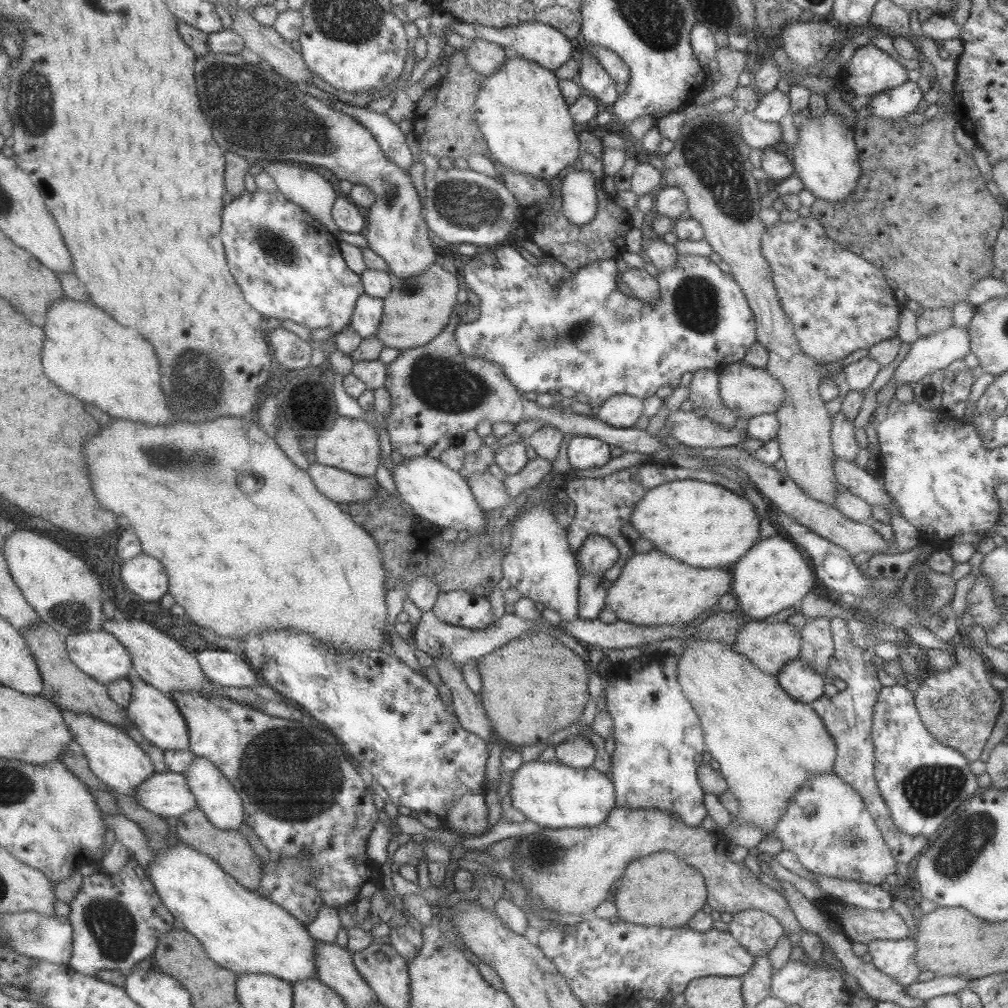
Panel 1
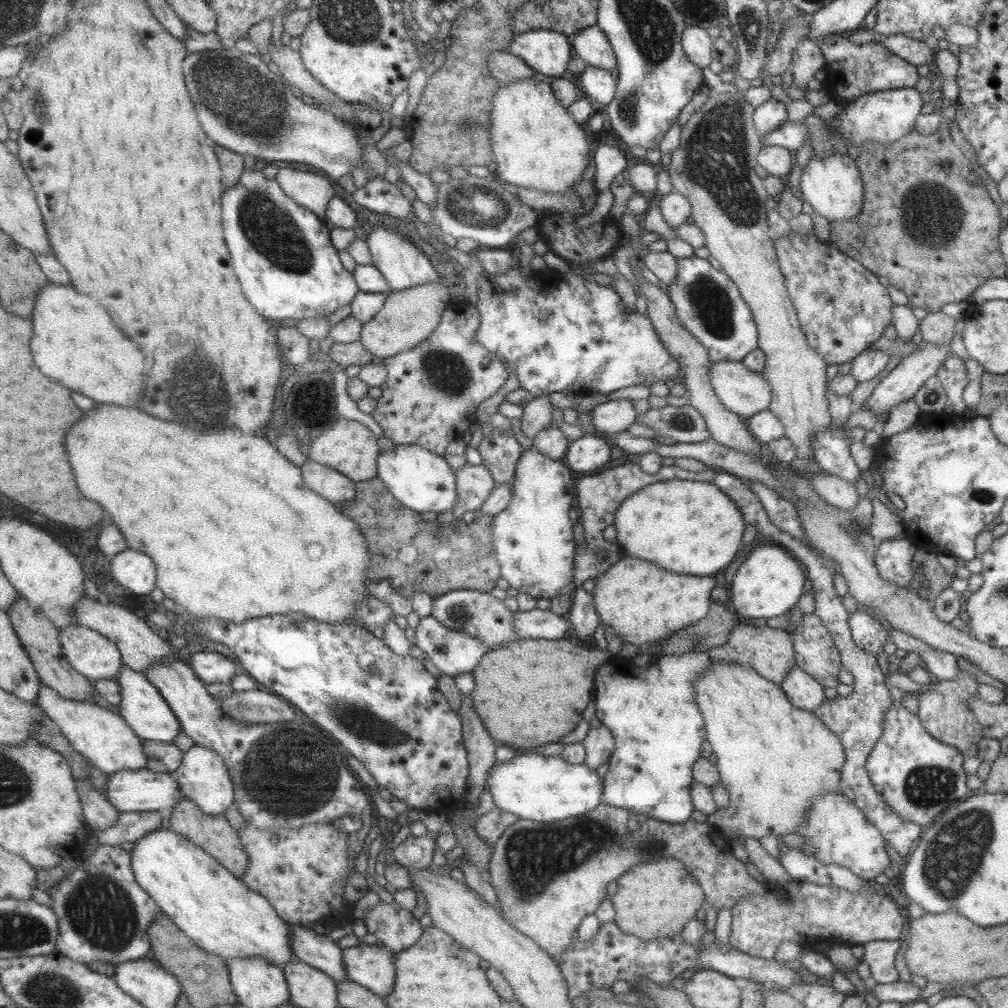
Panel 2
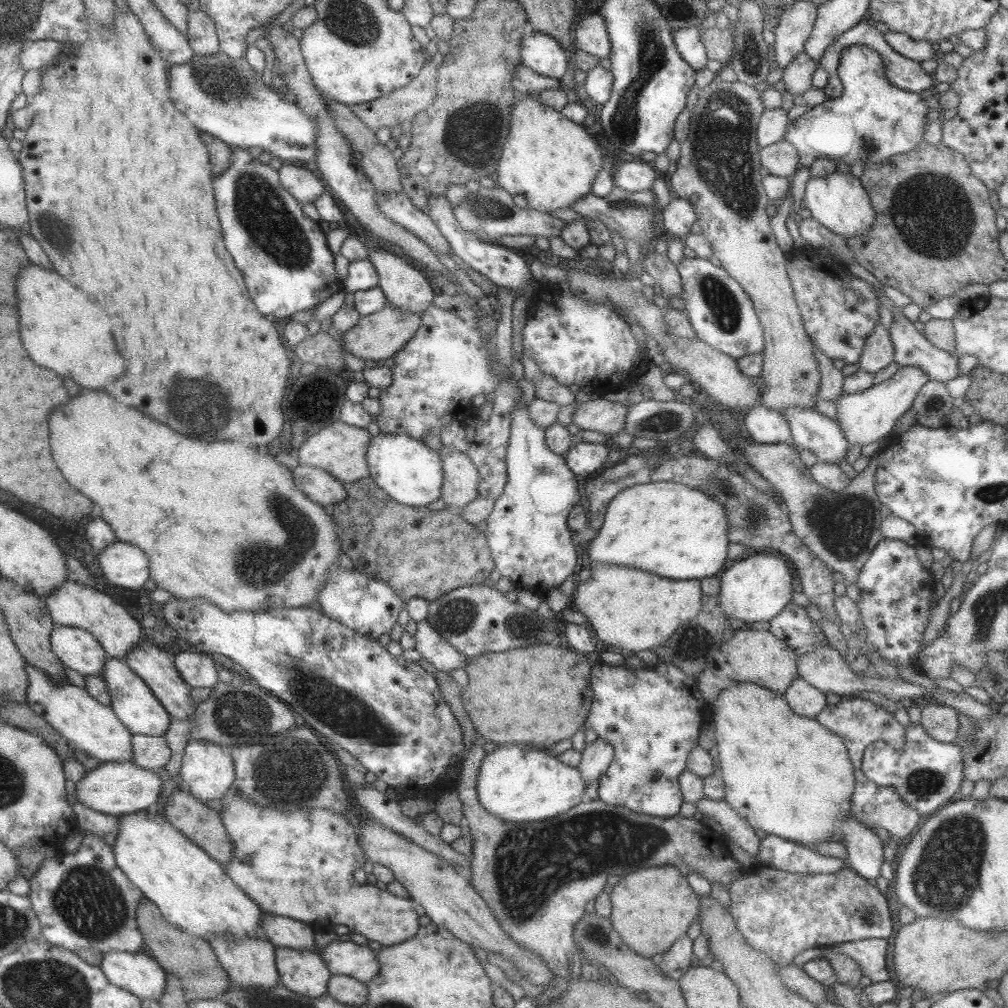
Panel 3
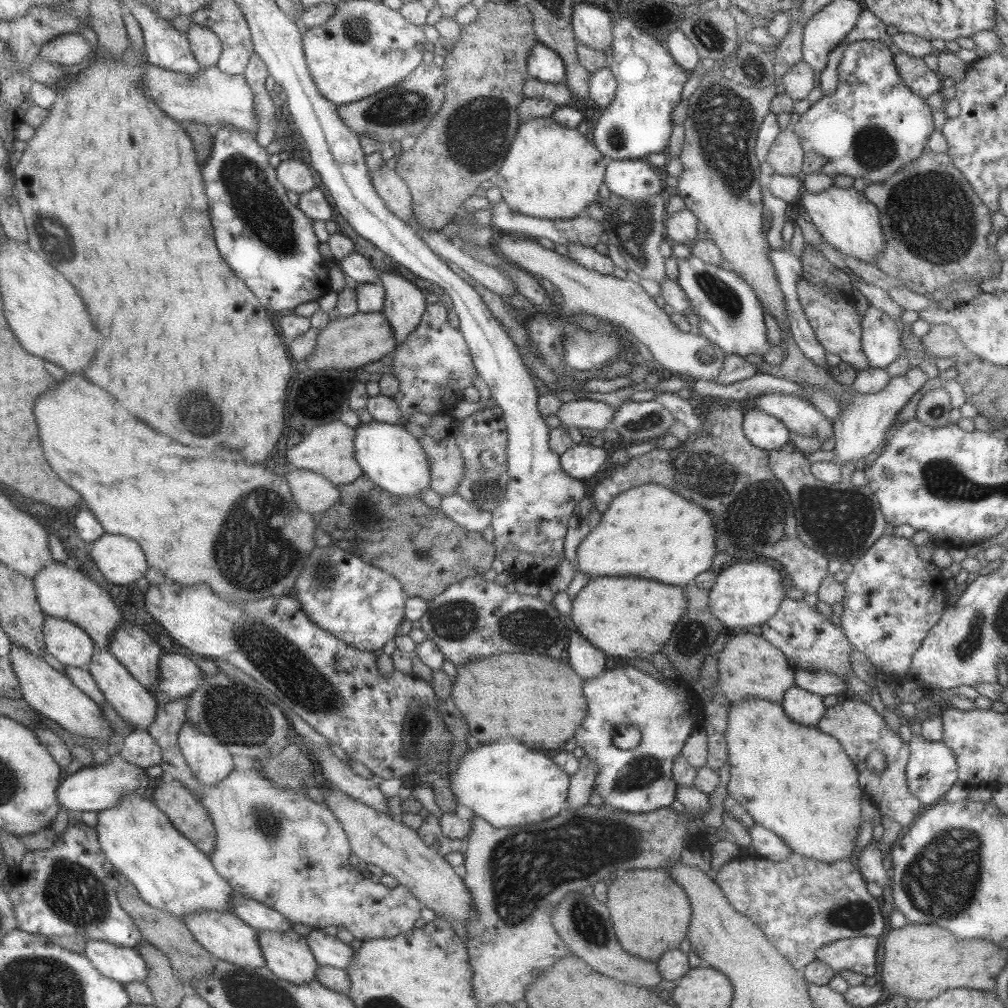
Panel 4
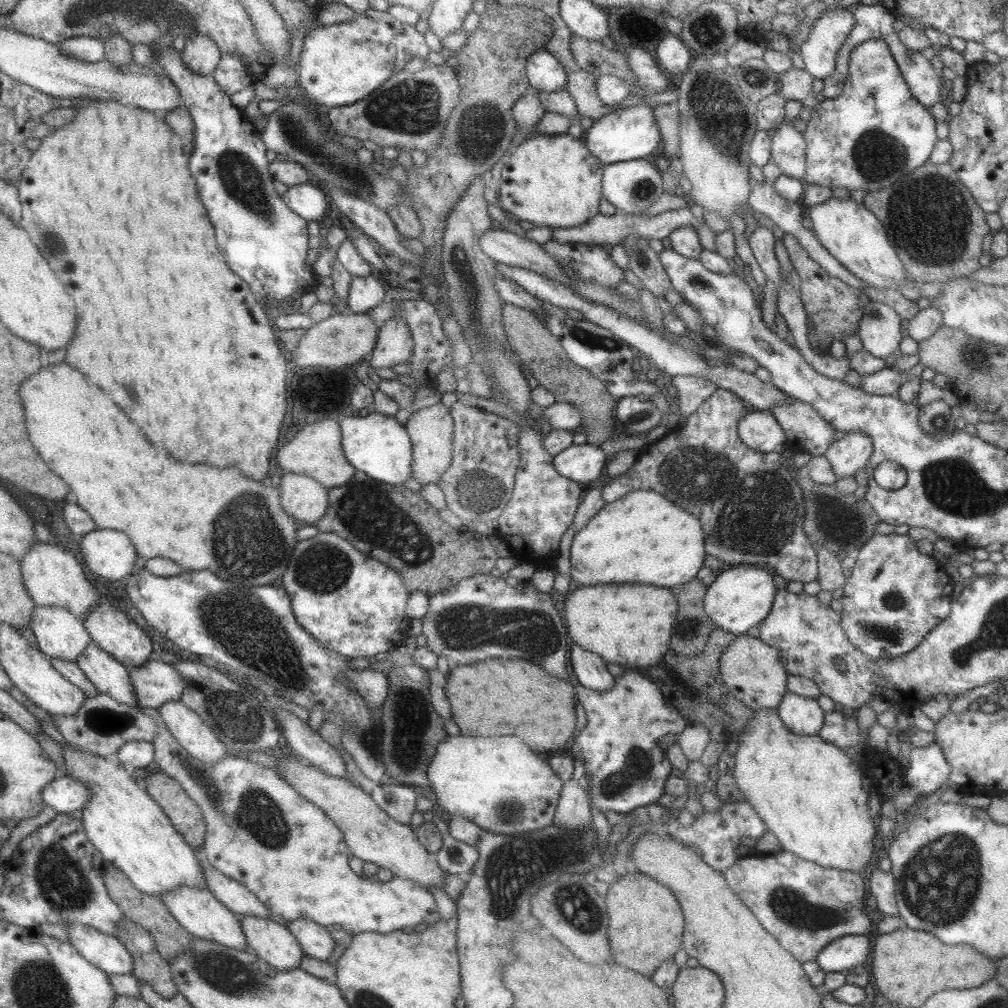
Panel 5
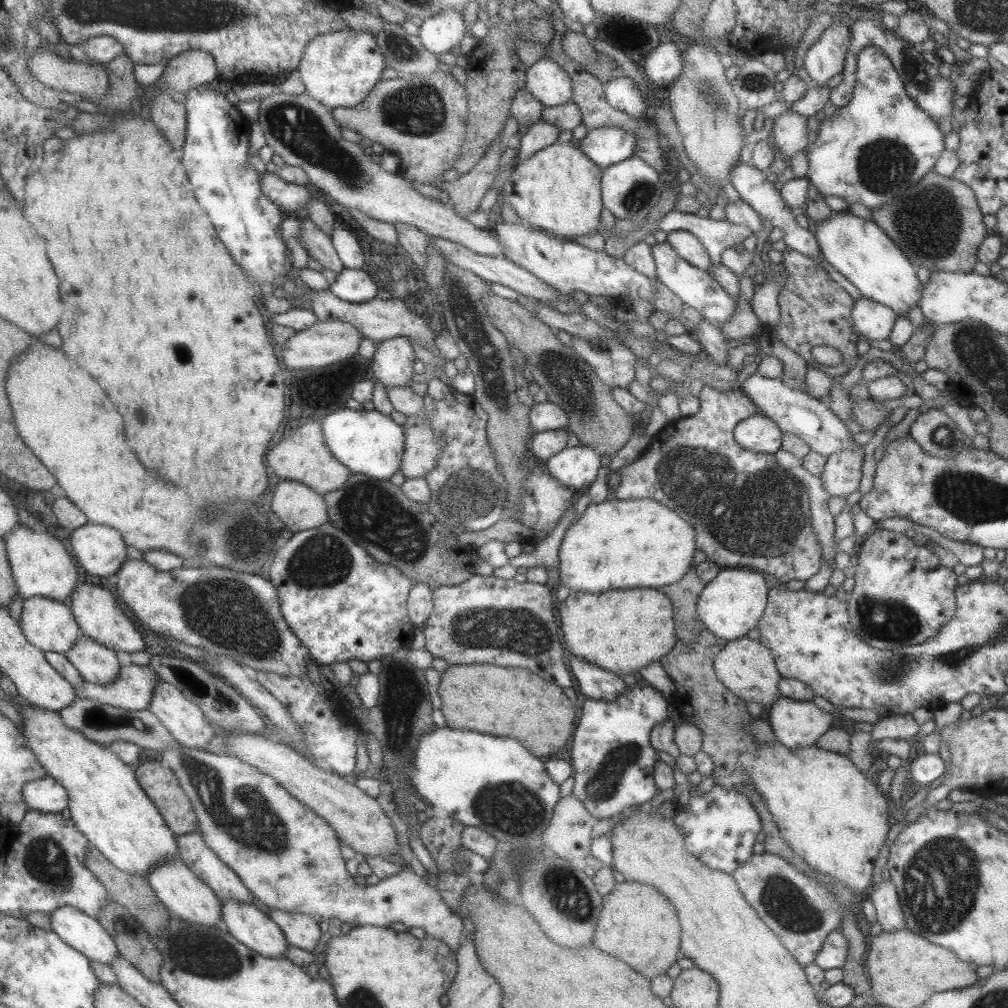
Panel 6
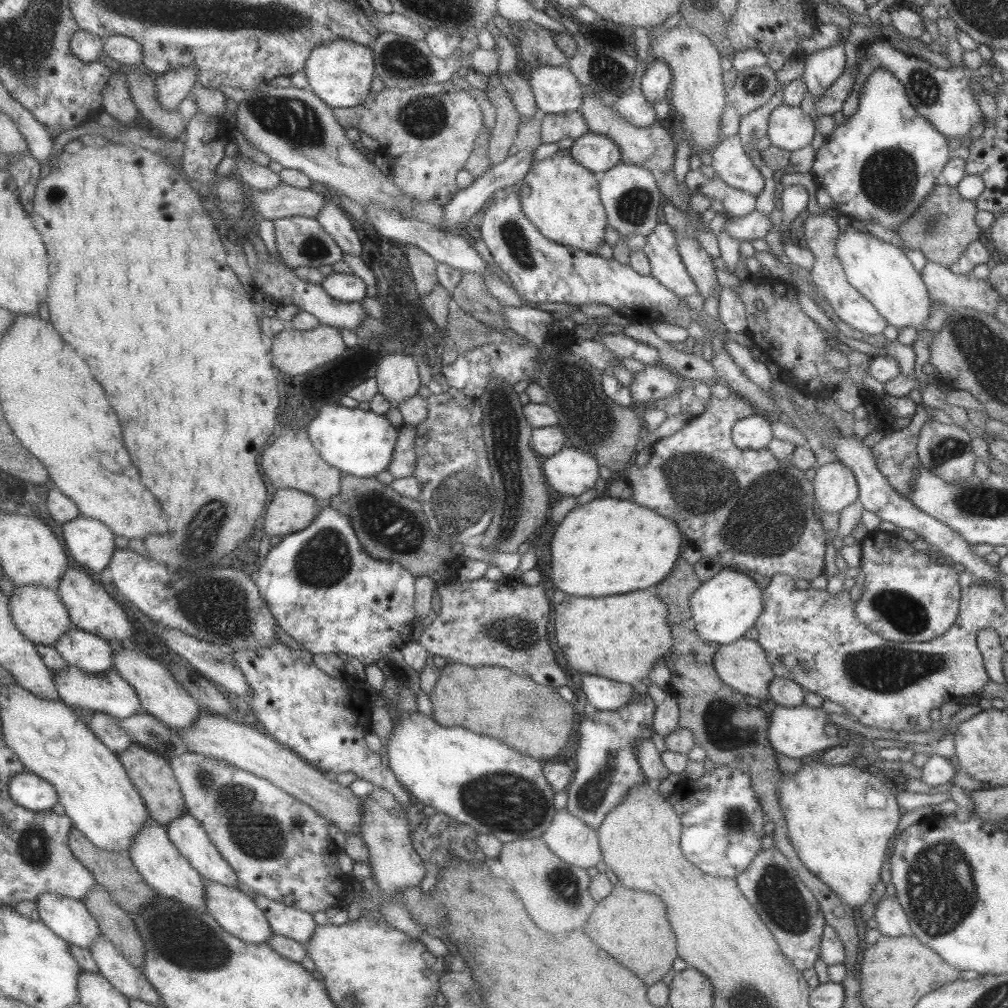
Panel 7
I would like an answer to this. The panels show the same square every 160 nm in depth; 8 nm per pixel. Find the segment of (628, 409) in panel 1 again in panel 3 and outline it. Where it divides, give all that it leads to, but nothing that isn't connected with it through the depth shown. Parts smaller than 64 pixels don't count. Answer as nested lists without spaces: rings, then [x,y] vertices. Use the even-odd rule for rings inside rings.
[[[602,394],[595,400],[575,402],[571,420],[579,429],[613,435],[623,428],[627,407]]]

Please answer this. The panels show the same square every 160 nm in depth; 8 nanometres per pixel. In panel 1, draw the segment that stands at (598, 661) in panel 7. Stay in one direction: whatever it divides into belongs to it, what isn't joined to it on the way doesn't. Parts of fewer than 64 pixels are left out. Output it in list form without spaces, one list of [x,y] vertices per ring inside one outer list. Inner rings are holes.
[[[645,552],[636,554],[622,566],[619,576],[608,583],[605,595],[605,606],[613,611],[617,621],[627,622],[637,626],[669,626],[691,623],[700,614],[705,614],[711,606],[718,604],[719,597],[729,592],[732,575],[729,568],[719,570],[713,568],[691,568],[674,558],[667,558],[663,552]]]

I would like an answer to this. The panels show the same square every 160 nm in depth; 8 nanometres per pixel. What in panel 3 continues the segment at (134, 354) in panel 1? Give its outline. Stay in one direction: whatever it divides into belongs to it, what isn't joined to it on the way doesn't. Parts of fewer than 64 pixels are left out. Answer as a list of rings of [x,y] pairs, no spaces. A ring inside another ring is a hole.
[[[31,263],[18,271],[14,285],[19,338],[27,356],[35,364],[53,370],[57,376],[71,378],[81,388],[103,388],[107,382],[113,382],[123,372],[123,360],[119,358],[109,334],[111,320],[99,306],[91,304],[89,298],[81,290],[77,290],[76,286],[61,278],[57,271],[45,270]]]

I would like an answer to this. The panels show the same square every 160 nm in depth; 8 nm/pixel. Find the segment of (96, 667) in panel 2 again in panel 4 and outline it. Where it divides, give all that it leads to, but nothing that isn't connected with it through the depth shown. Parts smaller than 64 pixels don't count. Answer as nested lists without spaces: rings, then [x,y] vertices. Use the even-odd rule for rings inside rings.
[[[45,615],[42,634],[43,645],[48,654],[64,666],[86,670],[86,664],[94,651],[91,638],[82,628],[67,620]]]

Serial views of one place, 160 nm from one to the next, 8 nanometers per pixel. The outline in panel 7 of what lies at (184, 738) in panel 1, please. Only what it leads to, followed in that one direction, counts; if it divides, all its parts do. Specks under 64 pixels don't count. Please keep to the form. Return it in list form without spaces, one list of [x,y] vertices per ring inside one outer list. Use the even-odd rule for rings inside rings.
[[[79,628],[67,630],[52,648],[57,650],[67,665],[79,668],[87,674],[101,674],[113,670],[113,651],[108,642]]]

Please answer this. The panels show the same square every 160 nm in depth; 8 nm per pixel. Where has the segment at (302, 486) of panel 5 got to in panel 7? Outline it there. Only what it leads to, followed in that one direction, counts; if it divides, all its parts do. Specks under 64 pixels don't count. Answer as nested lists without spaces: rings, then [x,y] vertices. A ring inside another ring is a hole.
[[[290,488],[276,489],[267,505],[263,532],[267,536],[285,536],[303,530],[327,499],[317,499]]]

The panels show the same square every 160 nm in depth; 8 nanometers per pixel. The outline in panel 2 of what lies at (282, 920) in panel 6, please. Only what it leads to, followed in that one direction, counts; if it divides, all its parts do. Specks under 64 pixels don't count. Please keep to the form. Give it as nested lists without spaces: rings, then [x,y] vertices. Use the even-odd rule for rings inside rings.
[[[359,942],[355,946],[342,948],[341,958],[347,979],[368,988],[381,998],[385,998],[391,992],[395,976],[394,957],[393,952],[387,947],[378,948],[375,944]]]

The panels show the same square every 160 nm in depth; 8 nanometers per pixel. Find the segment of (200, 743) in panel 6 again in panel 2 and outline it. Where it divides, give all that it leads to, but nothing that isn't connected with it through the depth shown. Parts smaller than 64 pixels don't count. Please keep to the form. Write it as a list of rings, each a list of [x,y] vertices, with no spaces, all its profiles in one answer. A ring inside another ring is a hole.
[[[191,745],[183,753],[183,758],[173,771],[172,776],[183,797],[193,801],[205,814],[223,815],[226,808],[234,802],[233,785],[227,767],[224,760],[217,756],[213,750]]]

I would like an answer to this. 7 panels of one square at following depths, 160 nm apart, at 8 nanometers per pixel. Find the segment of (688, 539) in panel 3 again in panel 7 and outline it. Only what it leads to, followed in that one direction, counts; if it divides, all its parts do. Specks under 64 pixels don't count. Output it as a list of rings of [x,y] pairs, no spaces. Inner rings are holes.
[[[598,496],[573,507],[555,526],[550,540],[552,586],[569,596],[589,598],[643,590],[671,572],[683,539],[677,525],[655,511],[630,500]]]

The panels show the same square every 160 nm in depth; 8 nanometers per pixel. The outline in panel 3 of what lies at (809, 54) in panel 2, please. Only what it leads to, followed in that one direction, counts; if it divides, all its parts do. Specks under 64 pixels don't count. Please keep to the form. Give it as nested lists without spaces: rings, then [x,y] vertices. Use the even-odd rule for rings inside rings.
[[[800,52],[784,66],[782,74],[784,90],[793,97],[802,95],[805,90],[811,87],[811,74],[817,66],[818,64],[813,62],[807,54]]]

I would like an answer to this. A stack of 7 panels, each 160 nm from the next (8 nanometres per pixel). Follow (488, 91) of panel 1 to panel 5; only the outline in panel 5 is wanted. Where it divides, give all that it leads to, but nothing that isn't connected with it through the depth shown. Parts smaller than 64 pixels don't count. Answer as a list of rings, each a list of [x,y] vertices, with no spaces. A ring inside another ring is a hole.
[[[531,133],[519,145],[512,146],[509,153],[503,162],[497,184],[496,200],[502,211],[518,220],[527,220],[550,229],[581,226],[598,214],[604,165],[578,139],[571,138],[567,133]]]

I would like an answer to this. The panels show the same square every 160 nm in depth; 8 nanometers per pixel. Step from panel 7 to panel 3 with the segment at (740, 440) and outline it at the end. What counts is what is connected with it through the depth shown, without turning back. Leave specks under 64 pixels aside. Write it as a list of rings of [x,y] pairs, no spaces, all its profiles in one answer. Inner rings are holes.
[[[755,405],[745,411],[743,418],[748,438],[761,444],[785,443],[793,445],[787,421],[777,410]]]

